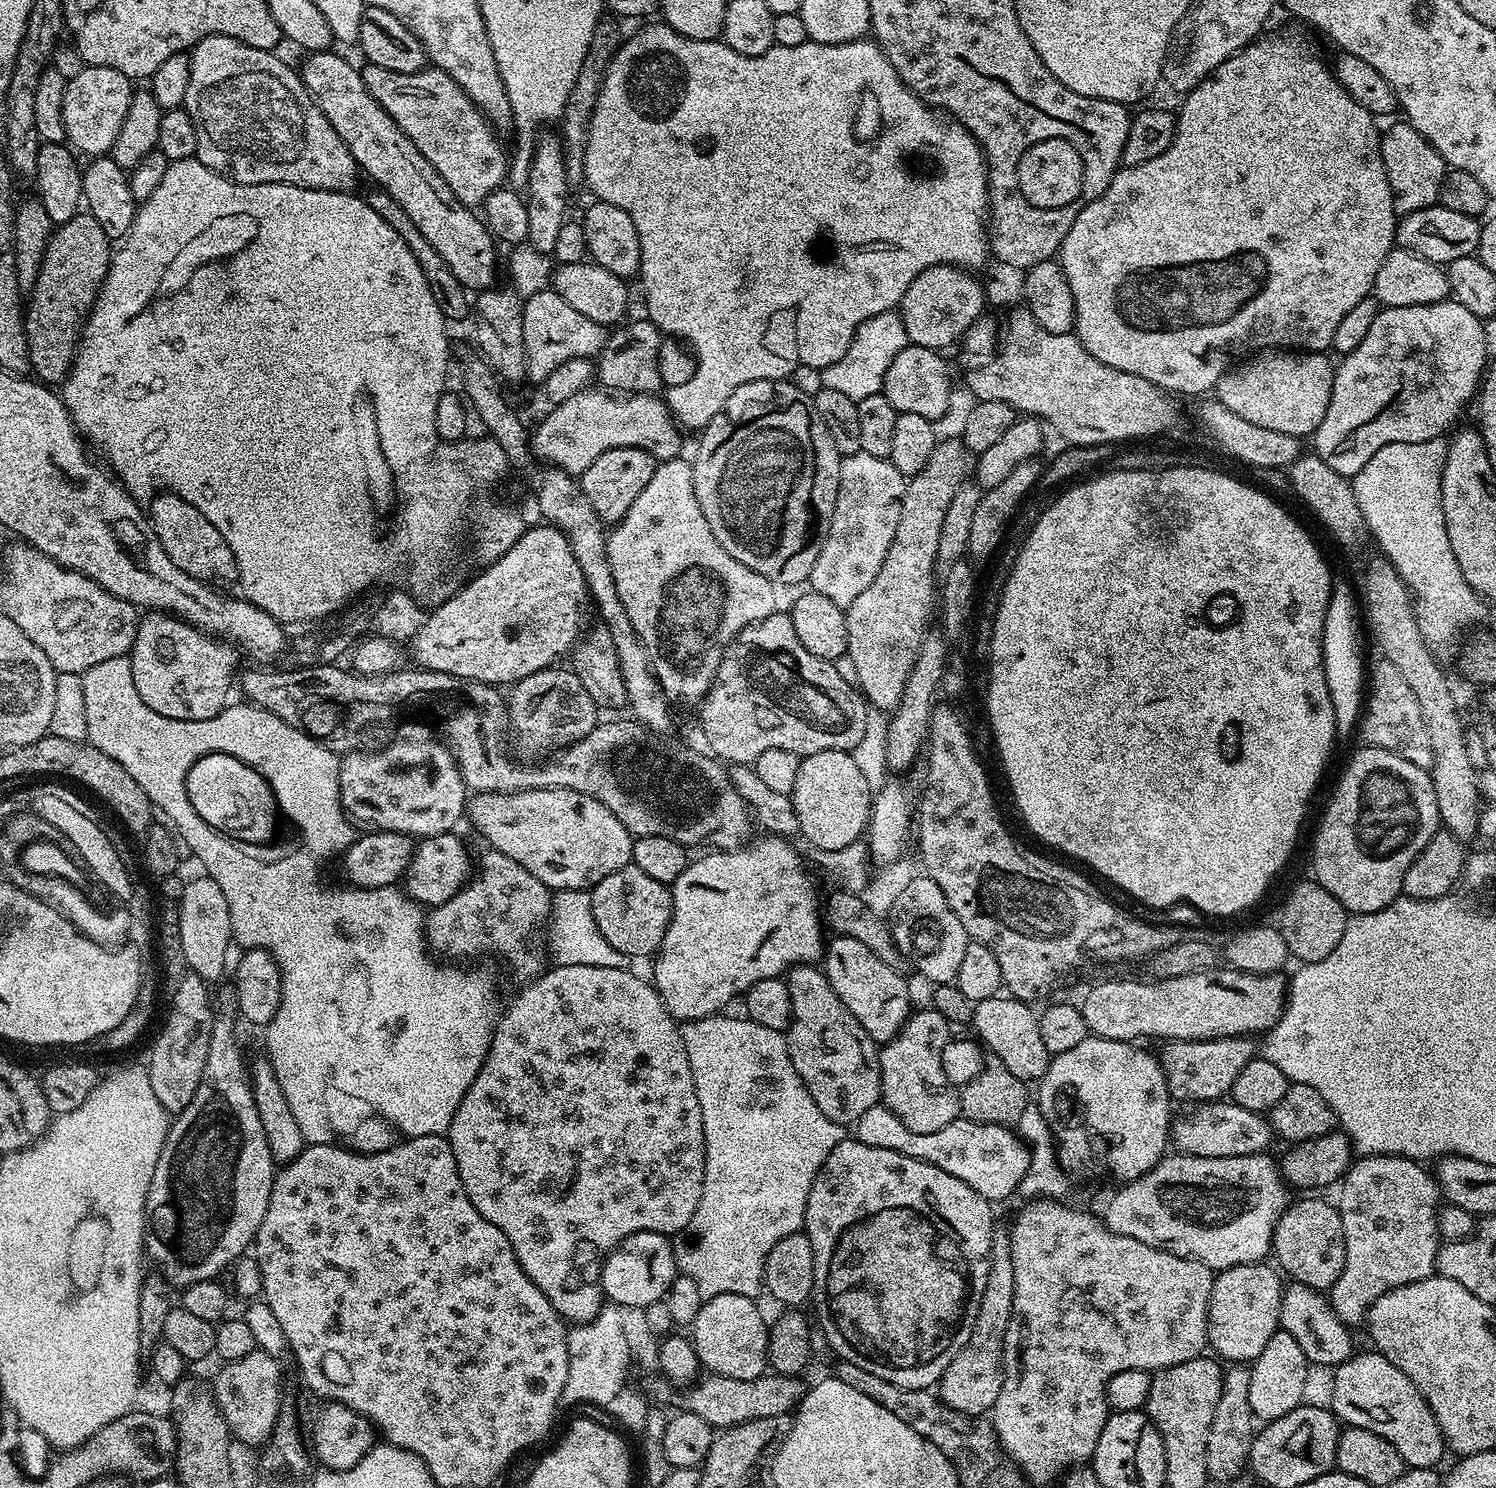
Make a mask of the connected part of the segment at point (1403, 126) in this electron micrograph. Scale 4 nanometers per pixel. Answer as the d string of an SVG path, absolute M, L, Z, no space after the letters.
M1407 122L1392 124L1388 129L1385 127L1380 138L1380 149L1397 217L1433 207L1439 201L1446 165L1438 150L1434 150L1434 146L1430 146L1428 139L1418 134L1418 130L1414 130Z

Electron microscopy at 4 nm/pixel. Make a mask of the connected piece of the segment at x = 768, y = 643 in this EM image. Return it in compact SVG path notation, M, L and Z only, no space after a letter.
M783 610L771 612L758 623L746 626L732 639L720 660L716 681L698 705L707 751L729 765L755 765L758 754L779 748L801 758L822 750L851 752L863 740L869 709L863 695L838 674L833 661L810 654L798 642L791 615Z

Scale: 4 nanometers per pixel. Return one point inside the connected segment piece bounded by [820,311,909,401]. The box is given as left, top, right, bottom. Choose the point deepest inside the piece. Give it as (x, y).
(860, 372)

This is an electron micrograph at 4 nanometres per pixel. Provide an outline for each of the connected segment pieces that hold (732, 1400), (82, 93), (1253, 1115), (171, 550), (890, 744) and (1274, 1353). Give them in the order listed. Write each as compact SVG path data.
M708 1374L691 1385L693 1388L685 1394L682 1408L683 1411L698 1414L698 1418L712 1425L713 1429L723 1430L732 1428L735 1424L750 1422L754 1418L789 1415L789 1412L800 1403L806 1391L805 1384L801 1382L802 1380L797 1376L779 1374L765 1374L753 1380L739 1380Z
M106 66L84 67L64 86L62 120L66 126L67 143L77 153L85 152L88 158L111 153L118 130L122 130L122 118L126 118L126 110L130 110L133 91L133 81L118 70L110 70Z
M1204 1102L1193 1108L1196 1109L1185 1116L1177 1115L1170 1125L1170 1144L1177 1153L1198 1158L1234 1158L1259 1152L1267 1153L1272 1140L1274 1141L1271 1123L1259 1112L1242 1110L1242 1106L1231 1102Z
M169 492L157 493L149 503L148 512L155 536L162 544L166 554L169 555L170 560L180 570L213 586L224 586L220 584L235 583L239 579L237 562L229 543L207 521L205 515L199 513L185 499L178 498L177 495Z
M932 630L925 635L918 658L914 662L914 670L910 670L910 678L902 690L902 698L898 702L898 706L891 709L890 715L887 717L885 762L889 773L906 771L915 762L916 755L919 752L921 755L922 749L925 747L928 738L928 719L932 716L940 679L950 656L947 647L949 645L939 631Z
M1277 1330L1270 1342L1266 1342L1266 1350L1251 1361L1250 1367L1250 1410L1257 1421L1277 1420L1282 1418L1282 1414L1290 1414L1290 1410L1305 1403L1304 1391L1308 1388L1310 1365L1306 1354L1302 1354L1302 1346L1298 1346L1290 1334Z

